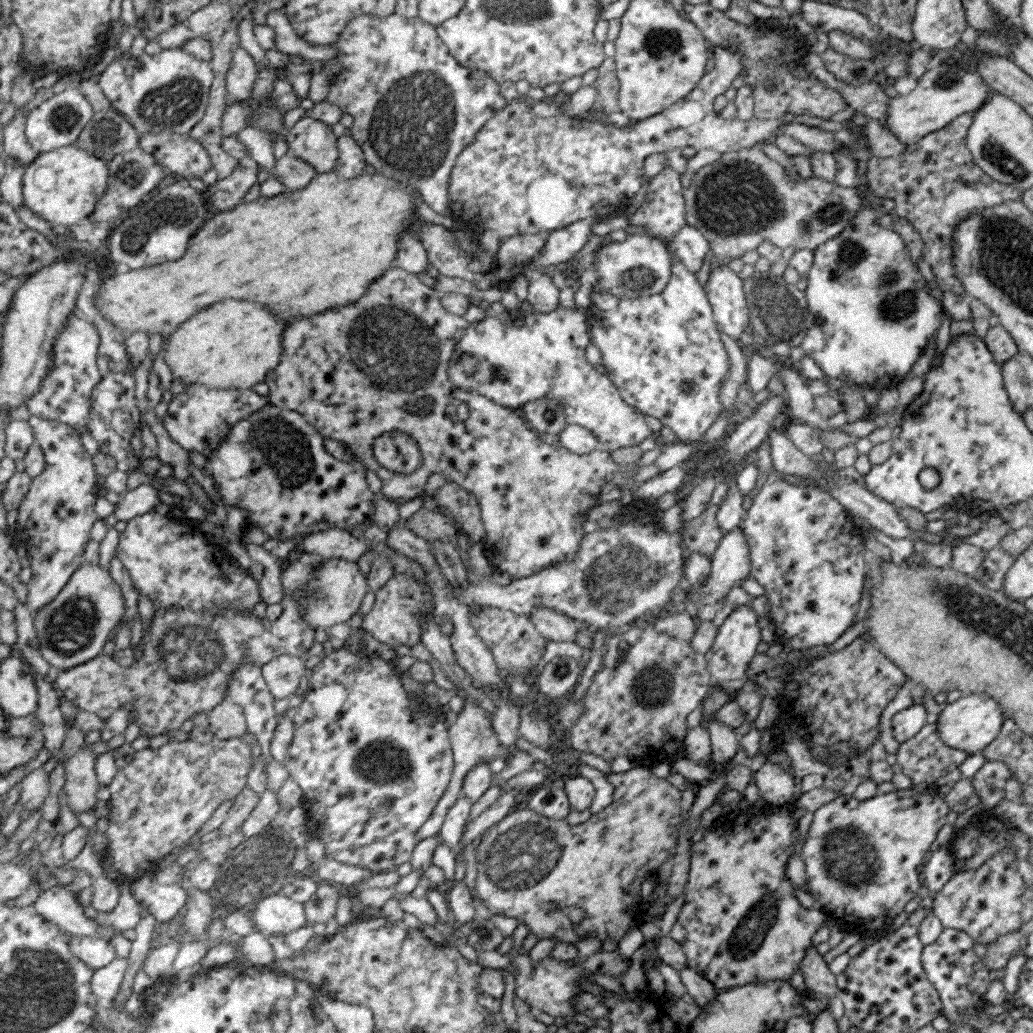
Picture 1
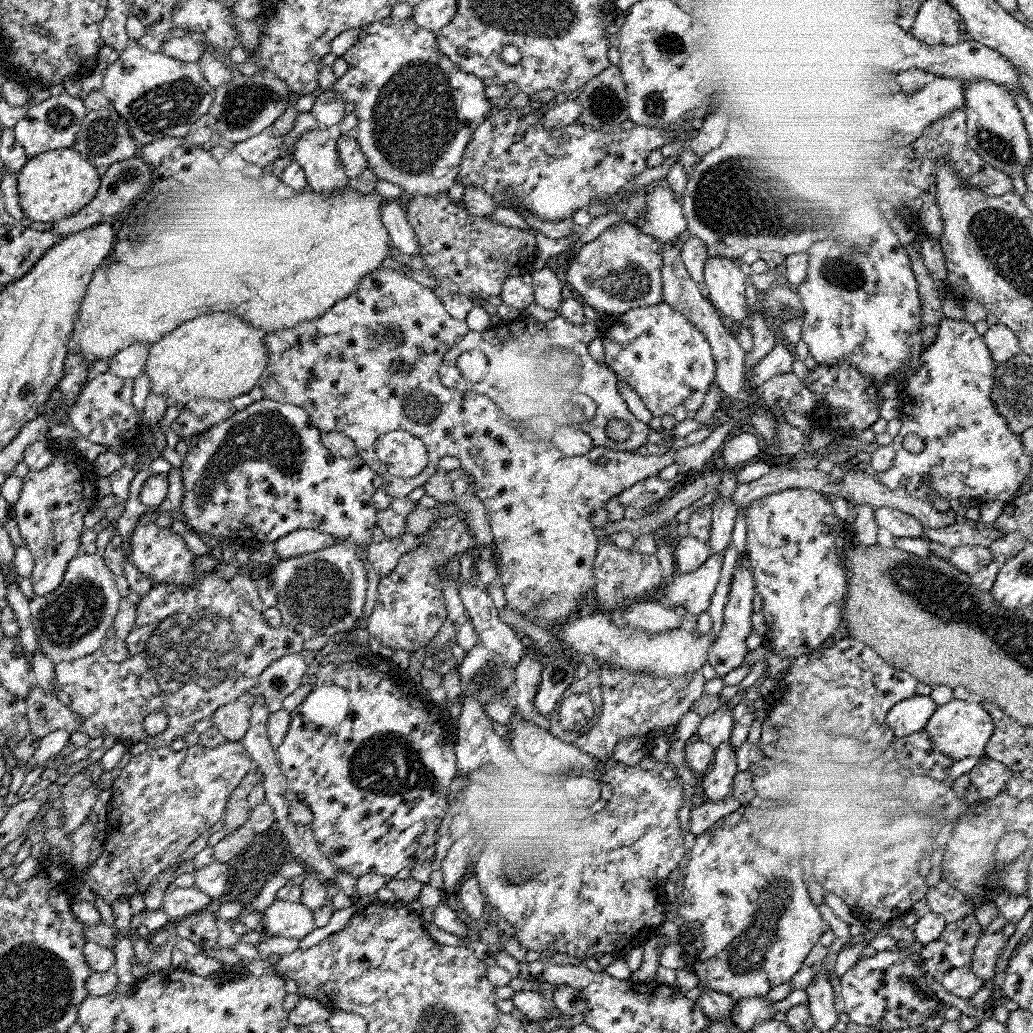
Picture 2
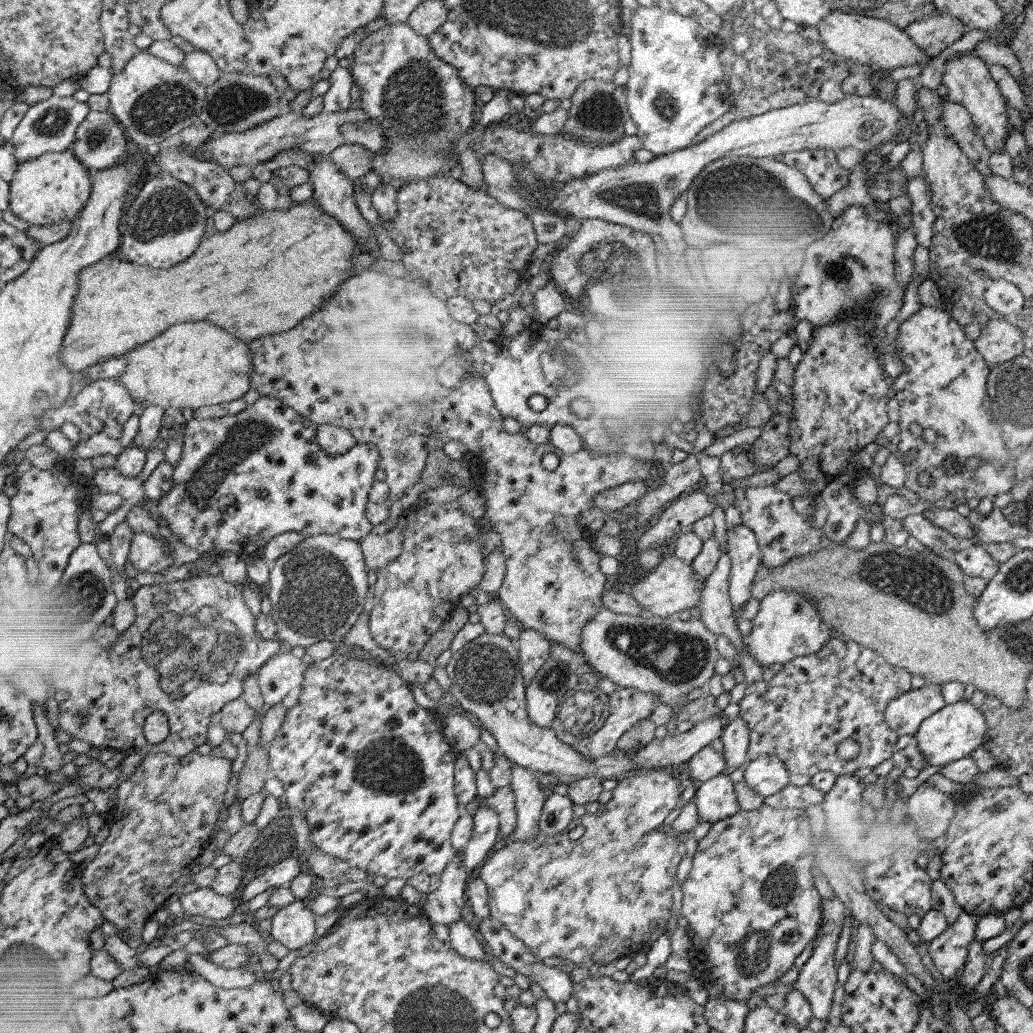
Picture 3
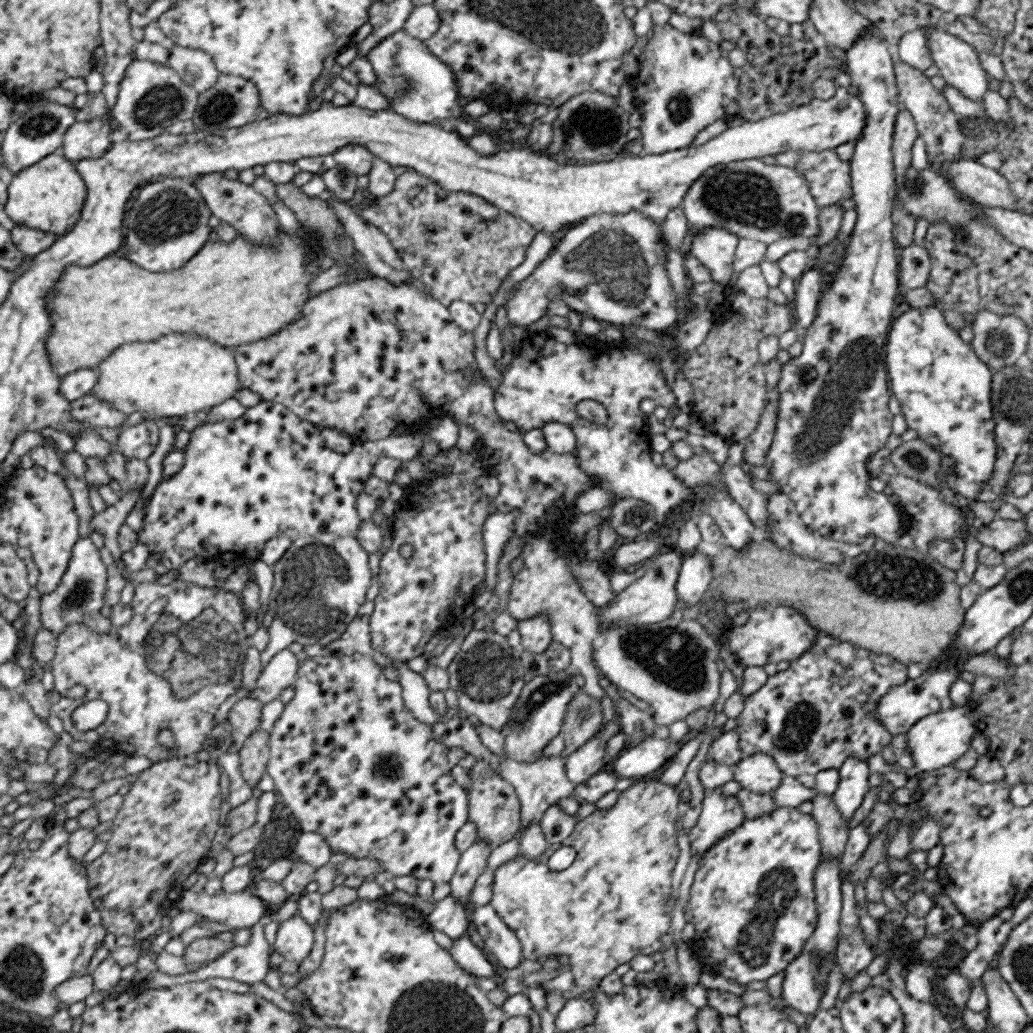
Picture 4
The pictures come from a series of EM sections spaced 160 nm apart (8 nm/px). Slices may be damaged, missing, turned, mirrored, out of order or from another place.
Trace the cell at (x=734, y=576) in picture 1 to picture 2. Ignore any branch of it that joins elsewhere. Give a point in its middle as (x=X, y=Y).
(x=691, y=593)

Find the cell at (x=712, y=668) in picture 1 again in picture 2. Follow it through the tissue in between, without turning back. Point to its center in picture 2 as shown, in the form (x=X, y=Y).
(x=728, y=651)

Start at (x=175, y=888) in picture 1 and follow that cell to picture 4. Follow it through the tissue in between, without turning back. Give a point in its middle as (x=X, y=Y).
(x=241, y=910)

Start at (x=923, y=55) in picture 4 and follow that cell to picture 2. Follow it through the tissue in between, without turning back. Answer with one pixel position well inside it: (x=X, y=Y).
(x=937, y=24)

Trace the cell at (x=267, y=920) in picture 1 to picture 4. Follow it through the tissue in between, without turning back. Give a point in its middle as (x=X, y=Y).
(x=295, y=939)

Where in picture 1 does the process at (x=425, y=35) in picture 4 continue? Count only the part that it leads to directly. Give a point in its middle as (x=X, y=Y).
(x=445, y=3)

